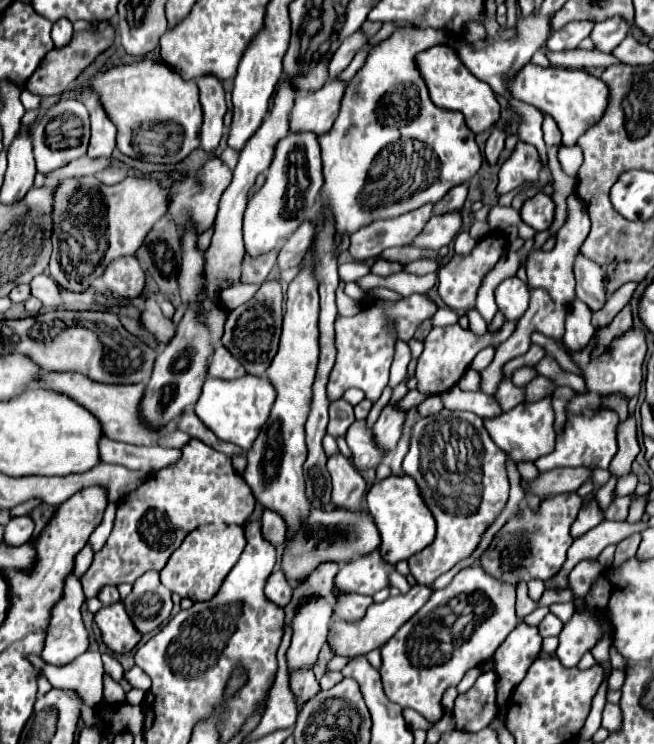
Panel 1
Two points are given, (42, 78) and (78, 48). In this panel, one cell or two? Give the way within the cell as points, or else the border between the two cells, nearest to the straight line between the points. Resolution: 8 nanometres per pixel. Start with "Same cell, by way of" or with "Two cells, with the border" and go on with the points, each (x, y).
Same cell, by way of (60, 65)

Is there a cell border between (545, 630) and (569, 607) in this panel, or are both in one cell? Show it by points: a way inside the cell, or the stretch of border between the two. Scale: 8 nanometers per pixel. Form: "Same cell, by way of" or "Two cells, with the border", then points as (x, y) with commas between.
Two cells, with the border (549, 613), (557, 616), (557, 618), (559, 618), (559, 620), (561, 620), (561, 622), (563, 622), (564, 624)

